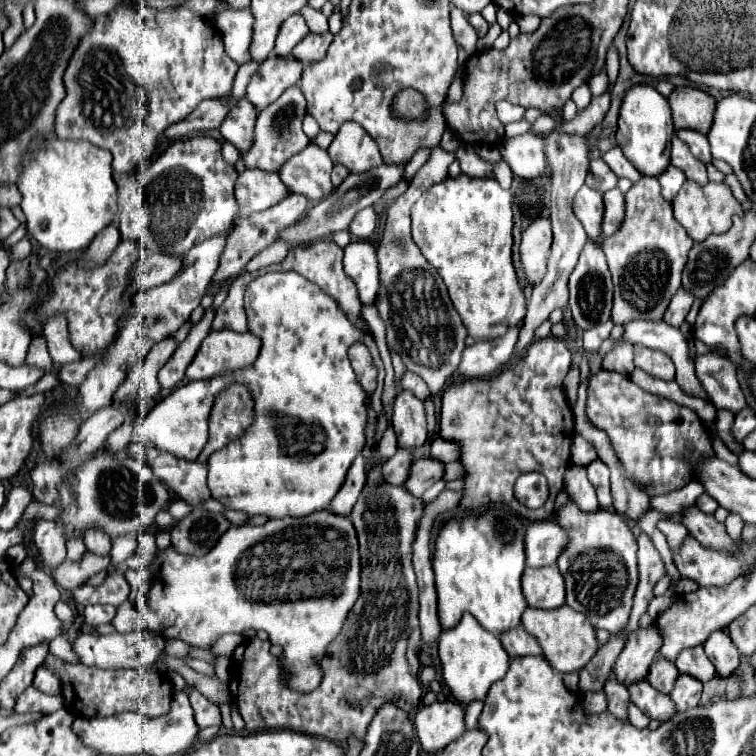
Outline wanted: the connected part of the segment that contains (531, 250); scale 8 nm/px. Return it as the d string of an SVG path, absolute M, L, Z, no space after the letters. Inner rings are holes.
M548 218L534 220L526 230L522 230L520 242L520 262L524 278L536 286L546 274L546 260L552 244L552 230Z

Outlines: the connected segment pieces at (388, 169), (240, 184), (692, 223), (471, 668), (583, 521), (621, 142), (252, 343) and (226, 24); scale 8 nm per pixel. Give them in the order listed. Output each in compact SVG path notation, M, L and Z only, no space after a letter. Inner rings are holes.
M382 164L382 166L378 166L376 170L370 170L370 172L350 174L328 198L310 204L306 214L296 224L284 228L278 238L284 240L288 246L302 246L302 244L314 242L318 238L326 238L326 236L330 236L338 230L348 230L348 226L350 226L350 222L352 222L352 218L358 210L362 210L366 206L374 206L388 188L398 184L398 180L402 176L402 170L404 170L404 166Z
M244 170L236 180L236 200L240 202L240 216L260 212L282 202L290 190L276 172Z
M686 180L678 196L672 200L674 218L686 228L688 236L694 242L704 242L710 234L722 234L732 226L732 216L744 216L742 204L732 196L726 184L708 182L706 186L696 186L696 182Z
M464 614L456 628L444 630L438 638L438 656L442 662L442 676L452 696L460 704L470 704L474 700L484 700L490 686L502 680L510 668L510 658L502 648L498 636L484 630L472 614Z
M568 500L556 510L556 522L566 530L568 544L560 552L556 564L566 582L566 604L588 616L594 628L604 628L618 634L628 626L632 600L638 582L636 538L618 512L596 508L582 512L576 502Z
M634 86L626 92L620 118L618 118L618 146L624 156L640 170L644 176L660 176L670 166L670 140L674 136L674 124L668 100L658 94L652 86Z
M210 330L202 340L194 360L186 370L188 380L208 380L216 374L234 372L252 364L258 356L260 340L254 334L234 330Z
M226 10L214 18L216 28L226 46L226 54L238 64L248 62L248 42L252 42L252 12L248 10Z

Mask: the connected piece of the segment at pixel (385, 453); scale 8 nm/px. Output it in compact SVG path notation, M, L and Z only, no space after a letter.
M388 428L384 432L384 438L378 444L376 454L372 454L372 458L376 458L376 462L378 462L380 458L390 458L394 452L396 452L396 436L394 436L394 430Z

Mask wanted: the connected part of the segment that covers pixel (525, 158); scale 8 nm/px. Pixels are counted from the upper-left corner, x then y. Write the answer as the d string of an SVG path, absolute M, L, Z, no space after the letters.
M522 134L522 136L514 136L508 138L508 142L504 144L504 140L498 144L502 158L506 160L506 164L510 166L510 170L514 172L514 176L522 178L522 180L532 180L538 178L546 172L546 158L544 158L544 142L538 134Z

